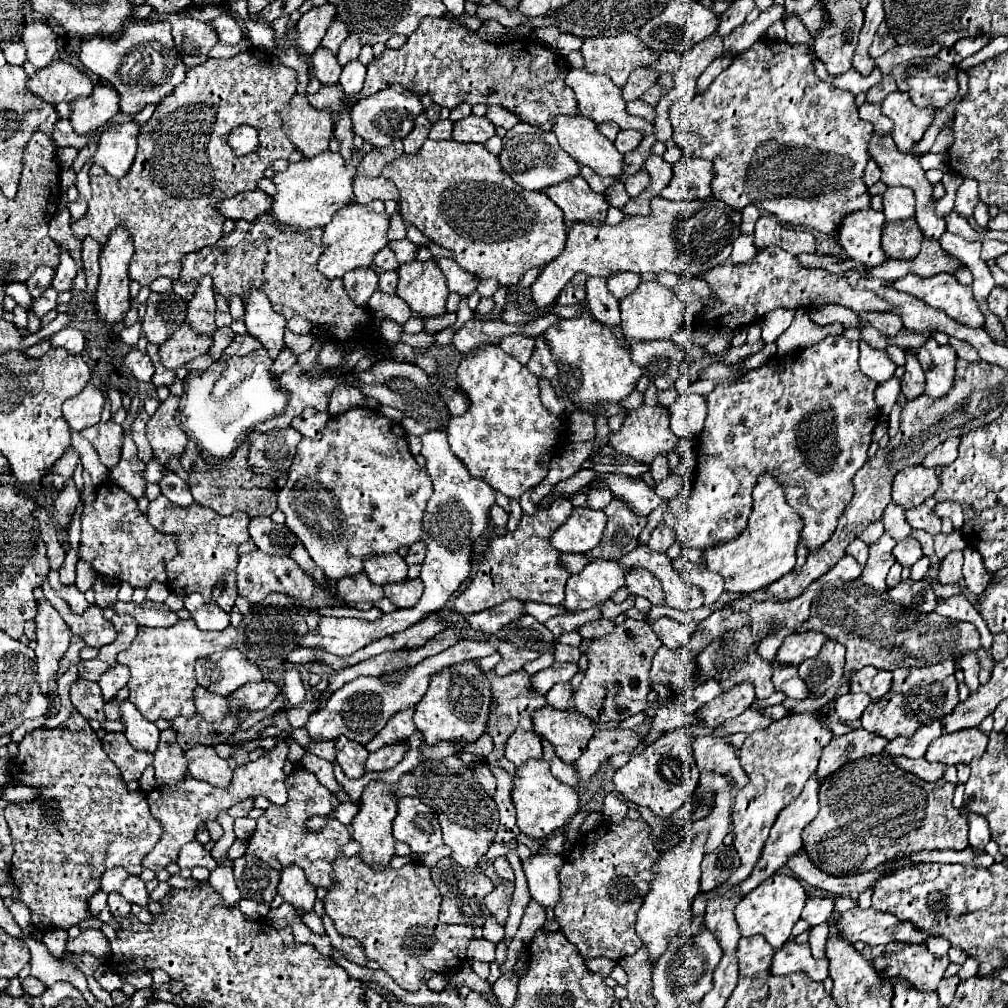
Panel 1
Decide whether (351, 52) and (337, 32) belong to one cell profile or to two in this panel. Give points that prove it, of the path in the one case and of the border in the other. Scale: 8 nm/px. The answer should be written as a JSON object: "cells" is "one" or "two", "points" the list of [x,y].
{"cells":"two","points":[[337,54],[338,50],[340,49],[340,46],[342,45],[342,42],[344,42],[344,40],[349,36],[349,33]]}

